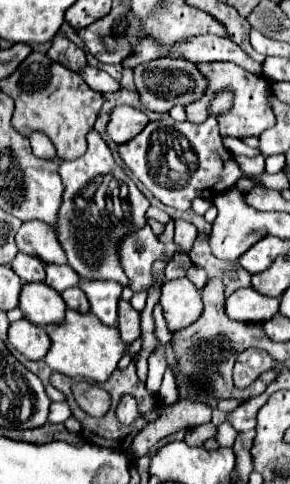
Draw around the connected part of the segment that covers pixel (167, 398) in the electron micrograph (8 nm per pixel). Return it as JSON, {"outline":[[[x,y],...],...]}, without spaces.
{"outline":[[[167,367],[165,375],[163,375],[163,385],[161,385],[161,391],[159,391],[159,399],[161,399],[161,403],[165,403],[165,405],[175,403],[177,397],[179,397],[179,393],[175,391],[175,383],[173,383],[173,381],[175,381],[175,379],[173,379],[173,371],[171,371],[171,367]]]}

